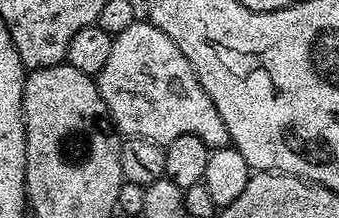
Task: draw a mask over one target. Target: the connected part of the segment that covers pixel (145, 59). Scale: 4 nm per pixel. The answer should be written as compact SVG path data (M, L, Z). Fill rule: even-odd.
M137 19L132 25L125 27L125 31L114 34L109 60L105 62L105 67L101 67L97 84L107 114L124 138L144 137L166 147L173 139L177 139L177 135L197 135L197 139L206 143L210 150L228 148L231 139L229 131L221 115L217 115L213 99L209 99L205 87L201 87L201 83L195 78L189 59L181 55L177 43L173 43L173 39L165 35L165 31L146 19Z

